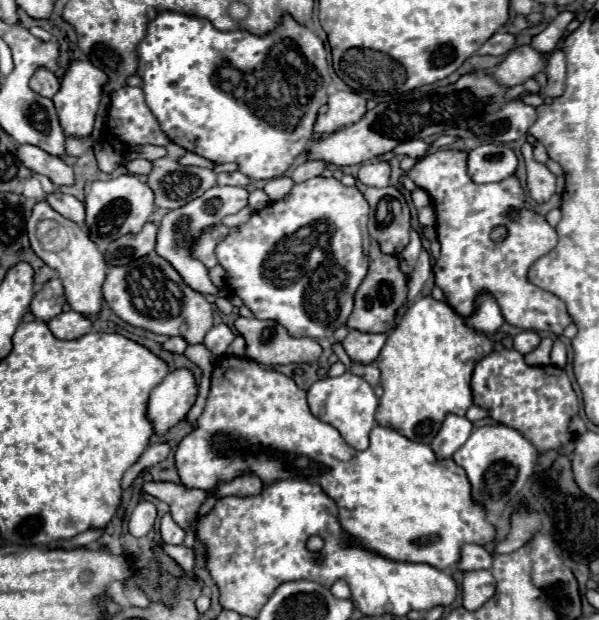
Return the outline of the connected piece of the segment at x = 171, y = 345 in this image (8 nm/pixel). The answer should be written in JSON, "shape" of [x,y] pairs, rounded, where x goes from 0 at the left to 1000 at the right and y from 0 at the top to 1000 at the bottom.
{"shape":[[[284,544],[277,553],[270,553],[270,560],[284,569],[294,569],[294,573],[304,573],[314,560],[314,553],[304,547],[304,544]]]}

